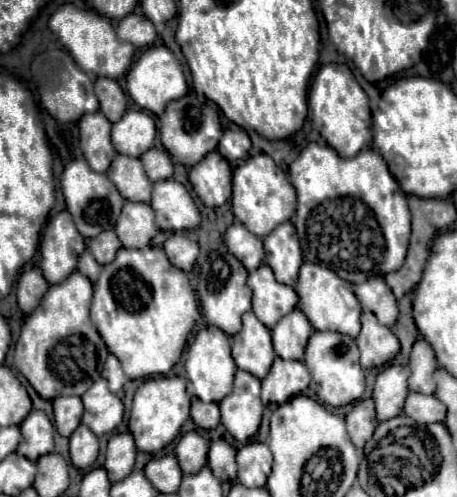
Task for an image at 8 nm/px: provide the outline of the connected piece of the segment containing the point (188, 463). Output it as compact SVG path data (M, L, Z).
M187 431L181 435L175 455L179 459L179 465L183 467L183 473L195 473L207 463L207 449L209 441L199 435L197 431Z

